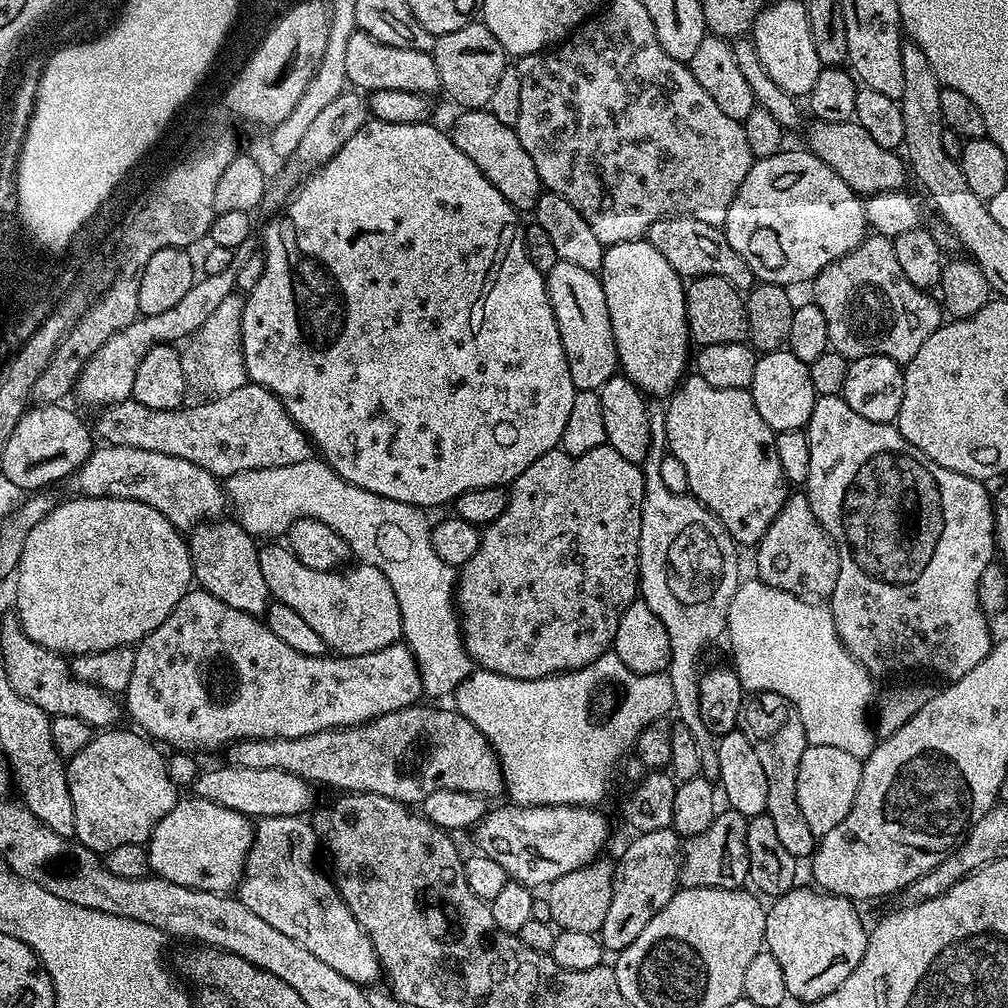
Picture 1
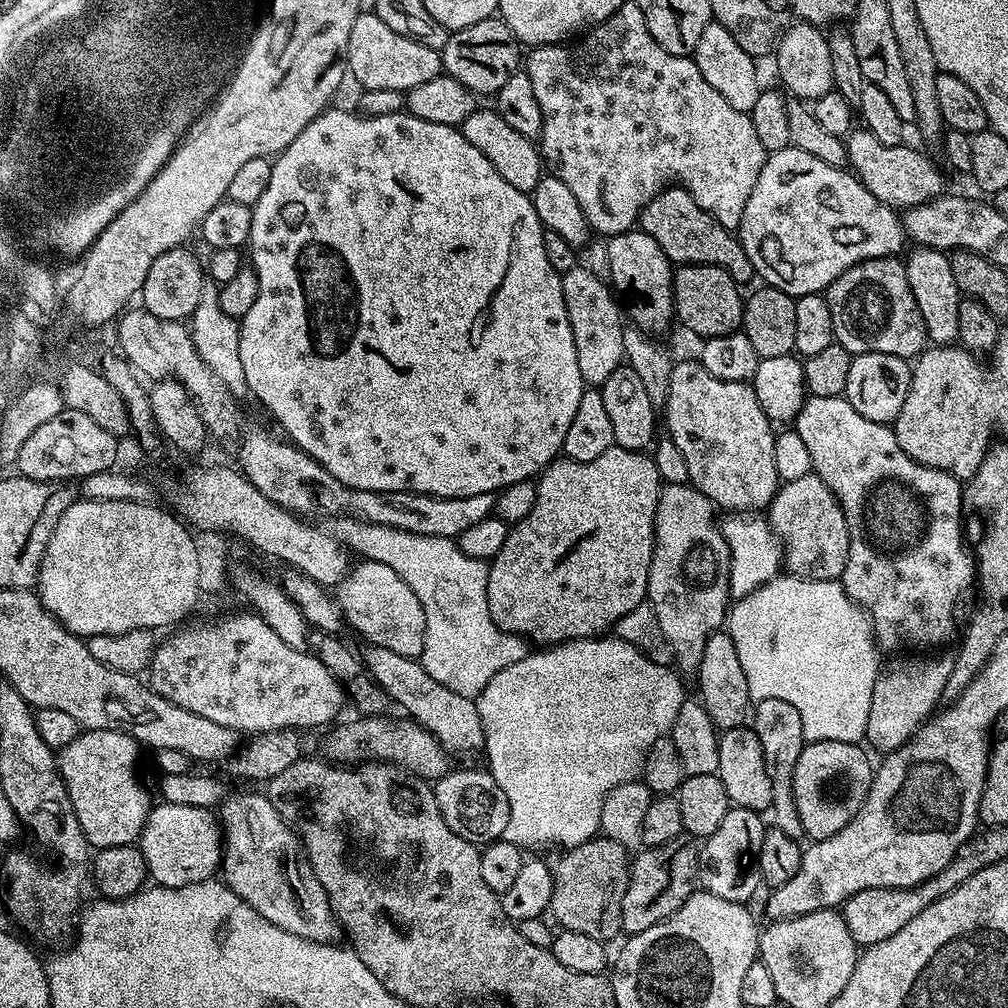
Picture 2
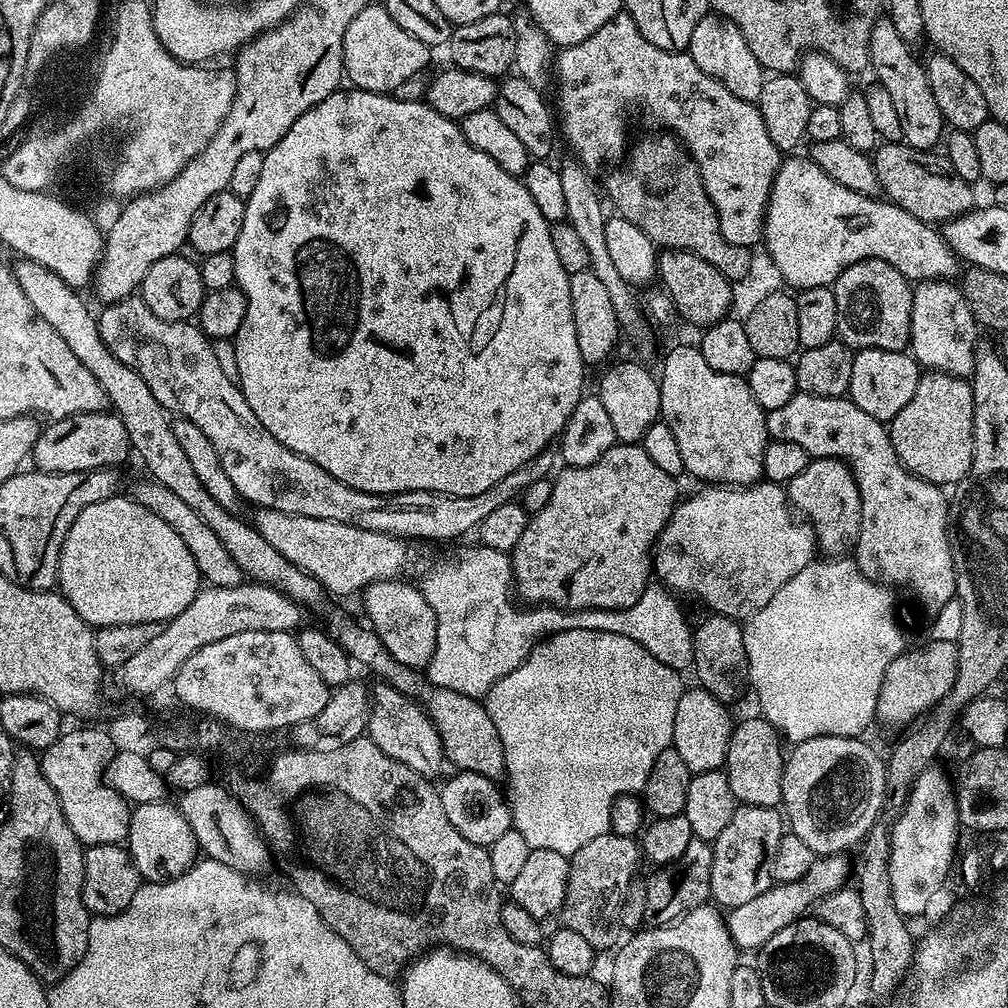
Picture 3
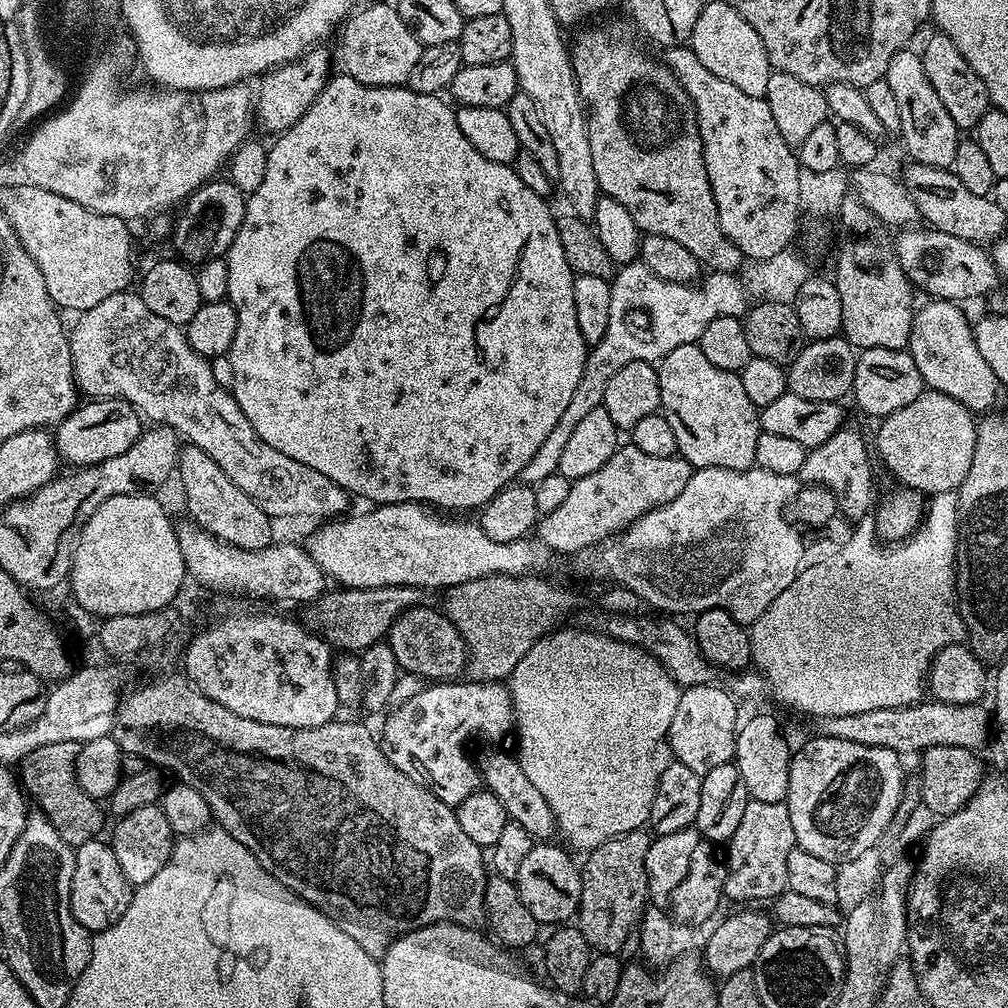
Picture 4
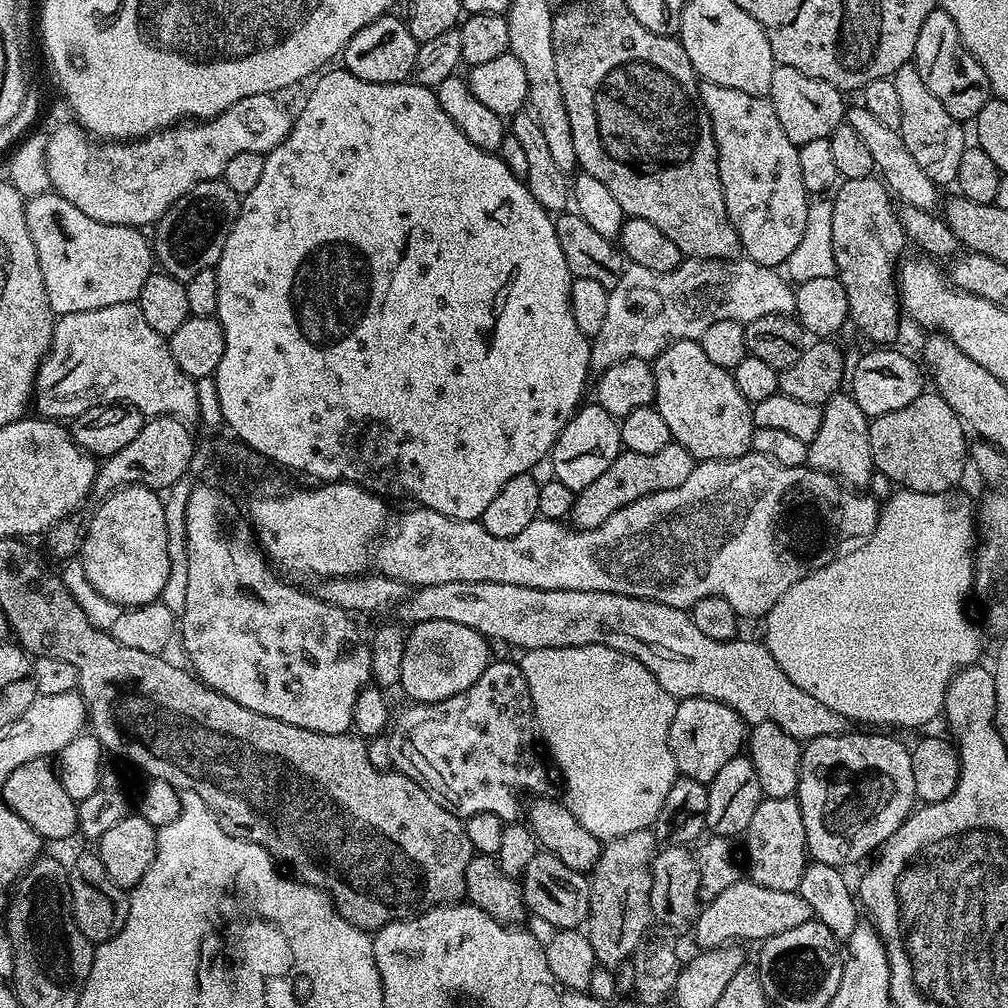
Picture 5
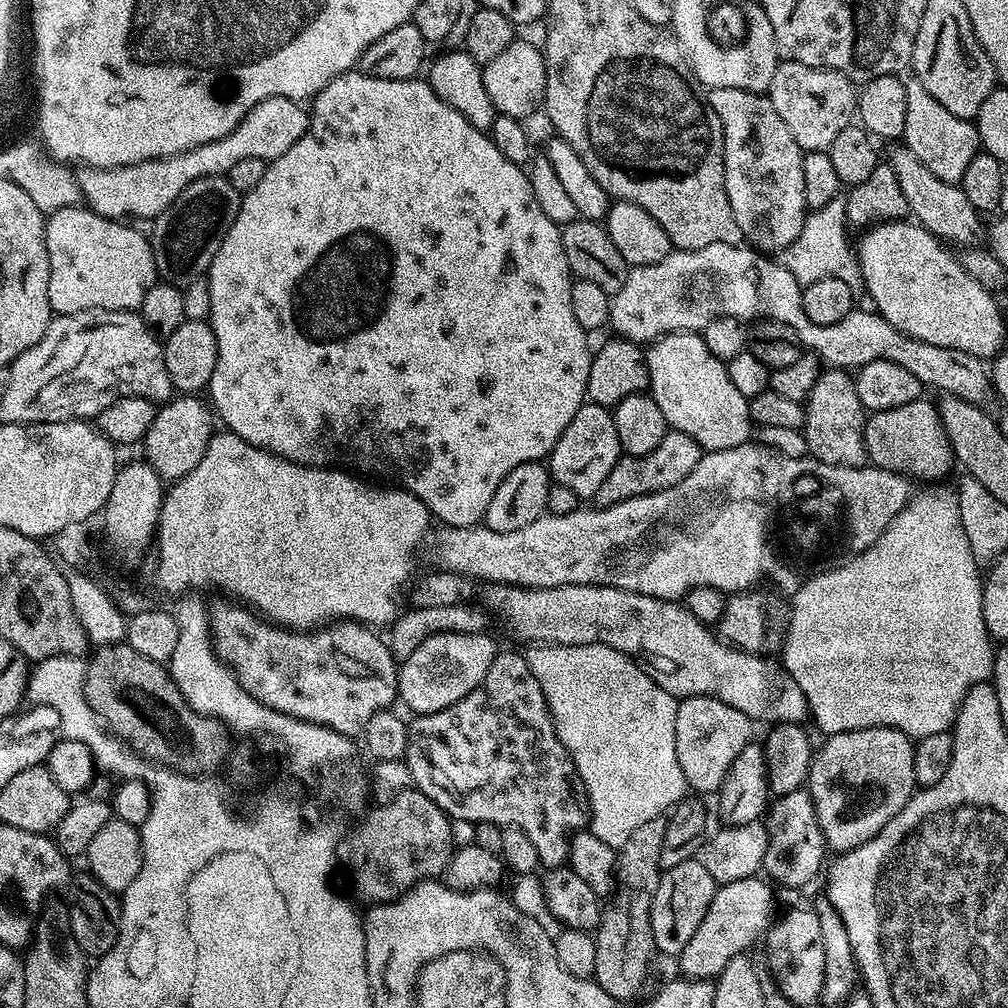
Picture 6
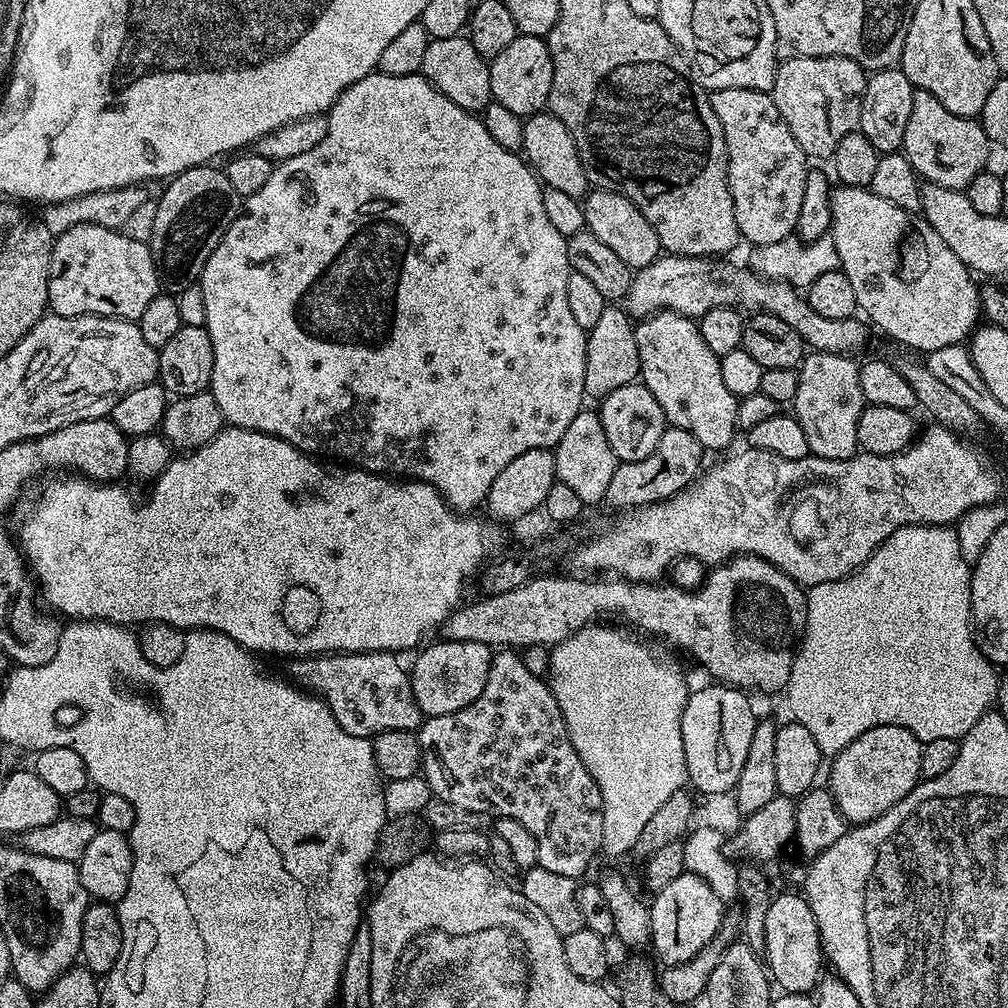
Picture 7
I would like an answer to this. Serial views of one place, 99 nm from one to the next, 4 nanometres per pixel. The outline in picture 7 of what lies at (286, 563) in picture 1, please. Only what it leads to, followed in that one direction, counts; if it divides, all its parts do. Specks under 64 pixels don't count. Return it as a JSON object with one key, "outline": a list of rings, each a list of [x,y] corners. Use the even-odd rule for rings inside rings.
{"outline":[[[453,640],[439,643],[432,644],[429,648],[421,647],[415,653],[416,661],[410,664],[414,698],[425,717],[454,714],[470,706],[470,702],[474,702],[478,694],[482,694],[486,678],[490,674],[493,649],[487,644]]]}

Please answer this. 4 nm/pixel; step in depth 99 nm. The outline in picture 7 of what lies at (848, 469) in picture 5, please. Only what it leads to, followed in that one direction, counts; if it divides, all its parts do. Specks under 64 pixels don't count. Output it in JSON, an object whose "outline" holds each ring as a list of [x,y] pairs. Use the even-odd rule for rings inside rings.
{"outline":[[[809,351],[798,365],[798,390],[790,405],[796,421],[806,434],[811,455],[827,460],[845,460],[857,455],[858,418],[863,414],[866,401],[862,394],[860,364],[852,356]]]}

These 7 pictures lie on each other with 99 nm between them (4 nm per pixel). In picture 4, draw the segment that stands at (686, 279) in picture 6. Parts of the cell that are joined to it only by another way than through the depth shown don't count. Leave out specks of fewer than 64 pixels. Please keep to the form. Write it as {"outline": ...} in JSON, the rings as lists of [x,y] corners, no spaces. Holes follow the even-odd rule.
{"outline":[[[633,262],[623,265],[611,277],[610,283],[612,285],[610,323],[606,326],[606,334],[602,334],[600,341],[589,347],[588,357],[582,370],[582,378],[578,378],[578,387],[575,388],[570,403],[566,405],[566,411],[562,414],[562,418],[558,418],[554,430],[550,430],[546,442],[542,442],[542,446],[538,446],[538,454],[534,454],[534,458],[530,458],[530,462],[526,462],[526,466],[522,466],[518,477],[519,483],[535,486],[538,482],[542,482],[542,478],[550,478],[550,474],[559,472],[562,450],[568,444],[572,431],[582,423],[584,415],[590,414],[590,410],[603,405],[606,385],[610,383],[610,378],[614,378],[614,374],[618,374],[618,370],[622,370],[622,366],[626,366],[626,362],[642,362],[643,360],[659,362],[664,359],[666,354],[670,354],[670,350],[678,350],[678,346],[683,344],[697,343],[702,330],[706,330],[706,326],[710,326],[710,322],[714,322],[714,318],[743,317],[750,307],[750,293],[745,287],[745,281],[739,275],[731,272],[709,271],[699,282],[679,284],[678,282],[666,282],[662,278],[658,278],[658,274],[651,272],[645,264]]]}

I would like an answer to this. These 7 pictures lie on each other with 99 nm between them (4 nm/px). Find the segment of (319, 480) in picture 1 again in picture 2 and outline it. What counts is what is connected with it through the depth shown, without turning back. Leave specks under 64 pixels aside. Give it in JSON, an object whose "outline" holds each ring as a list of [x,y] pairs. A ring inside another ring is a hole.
{"outline":[[[340,518],[336,522],[335,535],[355,555],[357,552],[357,557],[382,562],[382,566],[390,566],[390,570],[394,570],[394,574],[398,574],[398,578],[402,578],[402,582],[406,582],[406,586],[410,586],[410,590],[414,590],[414,594],[418,596],[425,618],[424,645],[418,659],[426,674],[430,674],[430,678],[434,678],[435,681],[442,682],[446,690],[475,698],[486,686],[486,682],[490,682],[490,678],[498,674],[498,670],[506,670],[506,666],[514,666],[514,662],[522,662],[522,658],[528,655],[529,641],[525,637],[515,636],[513,632],[504,632],[490,614],[486,594],[488,564],[478,558],[470,558],[470,554],[462,554],[455,539],[414,534],[398,530],[394,526],[371,524],[369,520],[359,518]]]}

